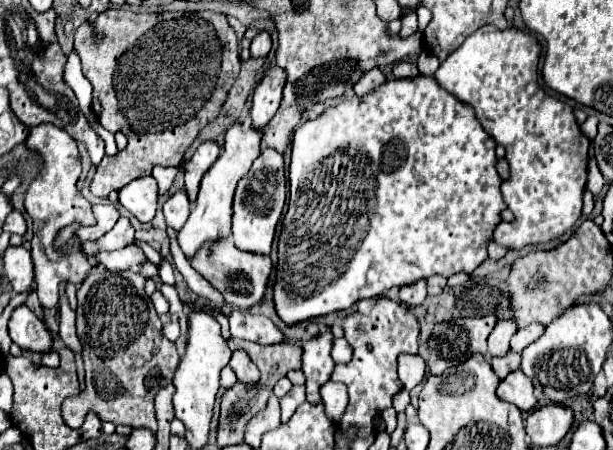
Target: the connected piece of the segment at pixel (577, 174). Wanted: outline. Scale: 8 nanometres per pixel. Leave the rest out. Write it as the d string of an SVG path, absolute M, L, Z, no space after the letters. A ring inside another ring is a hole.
M485 25L469 35L445 61L441 61L439 69L435 71L435 79L443 89L459 97L461 101L469 103L475 109L475 115L483 129L505 147L507 163L511 169L511 179L501 185L503 201L513 211L513 223L499 223L493 237L499 245L507 249L521 249L533 243L545 243L575 225L581 217L581 197L587 183L587 153L589 153L589 139L581 133L573 109L547 95L537 81L537 65L539 65L541 45L539 41L521 29L497 29L493 25Z

